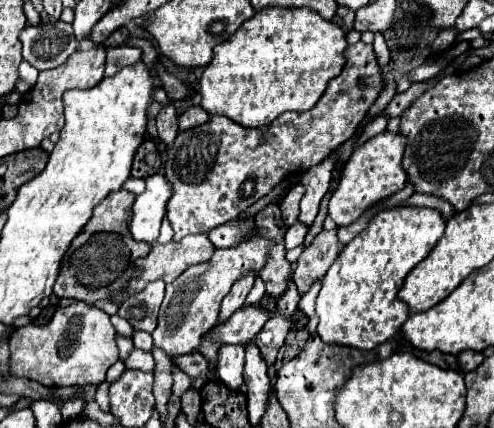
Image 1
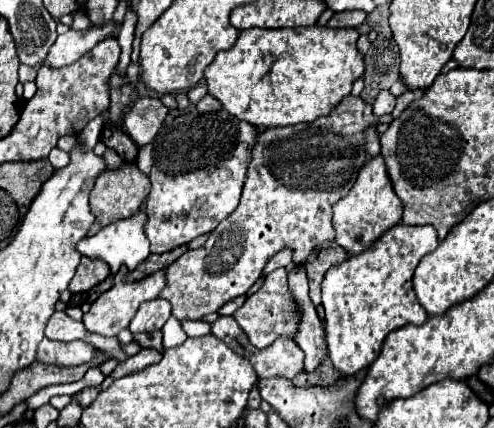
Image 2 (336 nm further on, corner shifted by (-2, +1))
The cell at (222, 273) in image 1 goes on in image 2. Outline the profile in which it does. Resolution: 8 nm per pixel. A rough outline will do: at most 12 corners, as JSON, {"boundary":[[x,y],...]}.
{"boundary":[[349,94],[261,128],[239,208],[167,268],[179,322],[247,294],[269,258],[333,240],[331,208],[391,122]]}

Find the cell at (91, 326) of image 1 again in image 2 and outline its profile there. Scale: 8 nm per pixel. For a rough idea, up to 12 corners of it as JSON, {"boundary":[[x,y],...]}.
{"boundary":[[43,338],[37,362],[81,366],[99,350],[83,340],[59,342]]}

